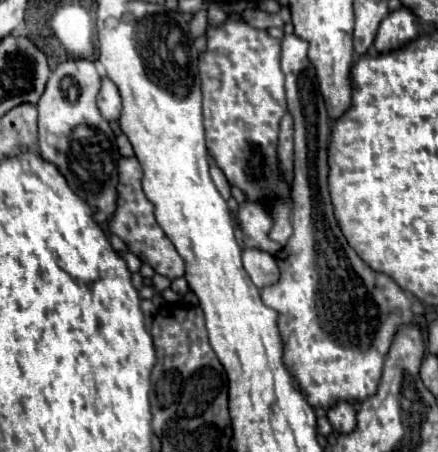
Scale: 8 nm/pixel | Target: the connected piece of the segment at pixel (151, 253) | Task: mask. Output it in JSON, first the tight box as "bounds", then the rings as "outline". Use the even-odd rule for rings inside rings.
{"bounds":[107,158,185,280],"outline":[[[121,158],[117,168],[119,168],[119,184],[117,184],[117,188],[119,188],[119,208],[117,208],[115,216],[107,222],[109,230],[113,234],[117,234],[127,244],[129,252],[133,252],[143,262],[151,264],[157,274],[161,274],[169,280],[185,276],[183,258],[177,254],[175,246],[171,244],[171,240],[165,236],[165,232],[157,224],[155,214],[153,214],[153,204],[145,198],[145,194],[141,190],[141,168],[139,168],[137,158]]]}

